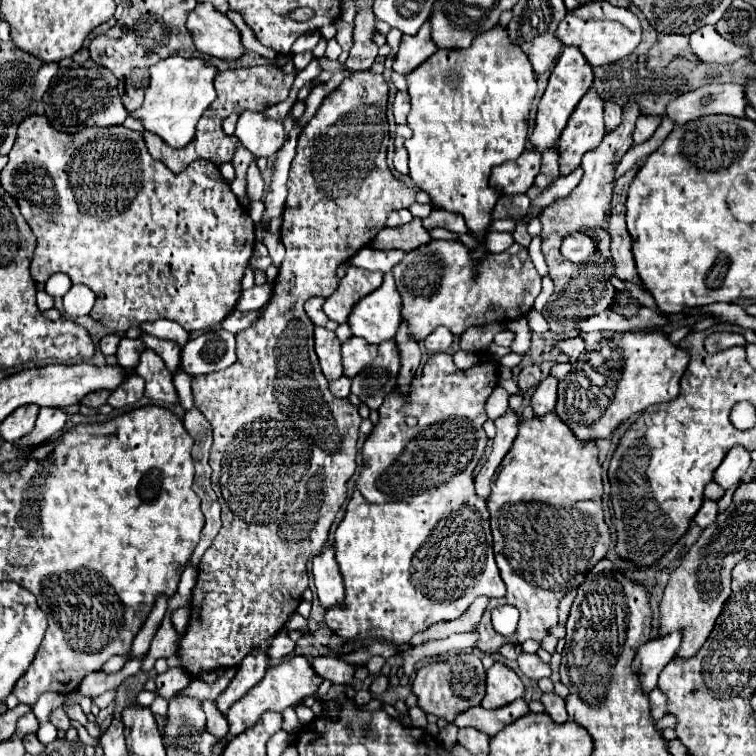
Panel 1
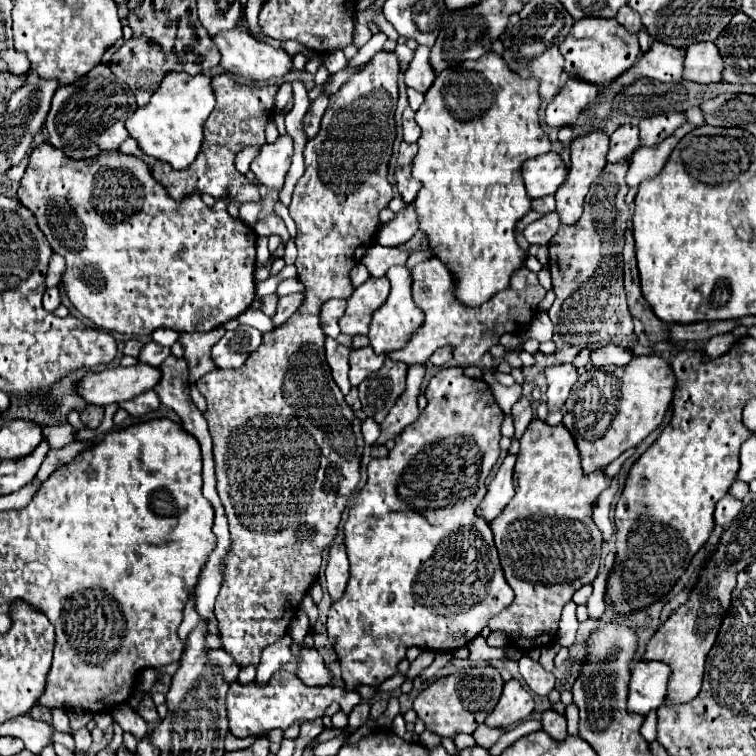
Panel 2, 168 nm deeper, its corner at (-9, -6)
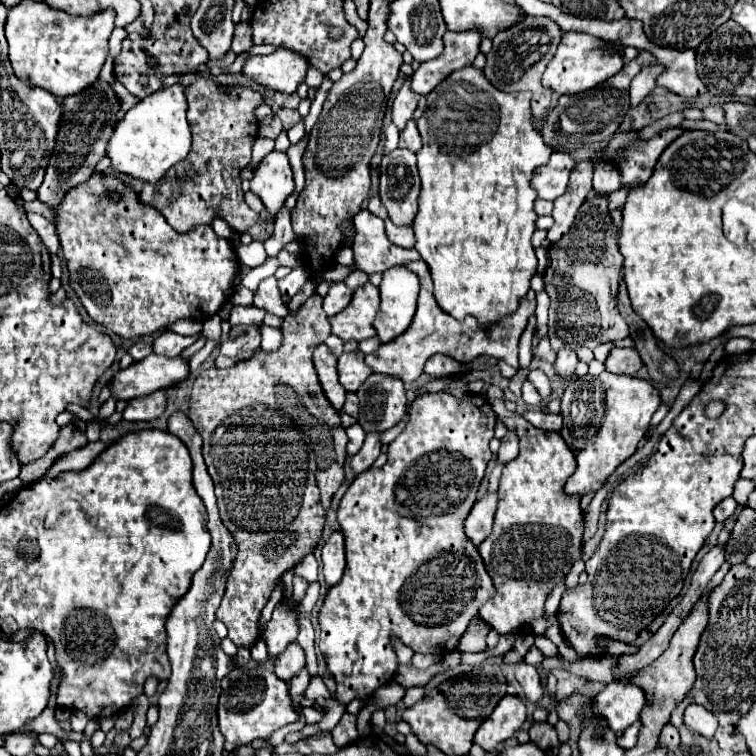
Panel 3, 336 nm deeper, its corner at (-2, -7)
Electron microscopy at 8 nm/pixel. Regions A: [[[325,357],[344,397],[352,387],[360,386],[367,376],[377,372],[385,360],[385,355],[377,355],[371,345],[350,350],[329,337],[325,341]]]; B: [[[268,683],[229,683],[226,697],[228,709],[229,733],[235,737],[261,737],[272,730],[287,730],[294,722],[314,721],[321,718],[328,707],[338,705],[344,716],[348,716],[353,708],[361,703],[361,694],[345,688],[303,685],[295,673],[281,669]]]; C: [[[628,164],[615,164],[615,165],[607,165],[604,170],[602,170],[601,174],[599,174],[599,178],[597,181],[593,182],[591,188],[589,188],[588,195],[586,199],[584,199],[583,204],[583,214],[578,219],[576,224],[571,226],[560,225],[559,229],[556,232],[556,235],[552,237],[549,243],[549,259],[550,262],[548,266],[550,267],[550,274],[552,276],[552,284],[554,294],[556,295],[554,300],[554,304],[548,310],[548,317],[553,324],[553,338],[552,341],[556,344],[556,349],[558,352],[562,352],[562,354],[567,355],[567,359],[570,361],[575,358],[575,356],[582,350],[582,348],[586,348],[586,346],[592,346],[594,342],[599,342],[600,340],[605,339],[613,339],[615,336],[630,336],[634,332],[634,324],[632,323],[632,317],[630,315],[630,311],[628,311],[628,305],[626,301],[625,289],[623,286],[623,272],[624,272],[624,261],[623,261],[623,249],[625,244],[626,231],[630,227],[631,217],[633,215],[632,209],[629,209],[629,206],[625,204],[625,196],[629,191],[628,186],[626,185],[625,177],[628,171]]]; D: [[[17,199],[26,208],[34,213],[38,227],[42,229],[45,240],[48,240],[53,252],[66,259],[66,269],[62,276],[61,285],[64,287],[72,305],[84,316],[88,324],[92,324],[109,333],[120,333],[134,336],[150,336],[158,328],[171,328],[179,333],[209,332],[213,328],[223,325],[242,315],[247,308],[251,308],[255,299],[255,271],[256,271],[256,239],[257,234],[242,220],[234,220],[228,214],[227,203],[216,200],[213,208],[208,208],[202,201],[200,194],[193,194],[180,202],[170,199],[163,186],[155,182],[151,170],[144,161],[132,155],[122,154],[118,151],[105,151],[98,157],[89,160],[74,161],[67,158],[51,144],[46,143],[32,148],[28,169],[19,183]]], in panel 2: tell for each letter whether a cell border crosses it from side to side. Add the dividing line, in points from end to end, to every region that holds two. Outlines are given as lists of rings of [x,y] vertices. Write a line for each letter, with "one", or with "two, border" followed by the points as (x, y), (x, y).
A: two, border (351, 350), (348, 355), (348, 381), (353, 386)
B: one
C: one
D: one

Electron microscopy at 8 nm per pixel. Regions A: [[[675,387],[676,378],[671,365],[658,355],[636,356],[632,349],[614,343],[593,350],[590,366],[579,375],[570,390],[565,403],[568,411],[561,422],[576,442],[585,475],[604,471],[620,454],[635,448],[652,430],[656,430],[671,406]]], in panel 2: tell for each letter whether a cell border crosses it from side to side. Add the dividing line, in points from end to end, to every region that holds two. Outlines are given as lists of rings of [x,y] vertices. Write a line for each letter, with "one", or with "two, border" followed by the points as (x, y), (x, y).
A: two, border (635, 355), (628, 364), (622, 366), (610, 364), (603, 367), (590, 366)

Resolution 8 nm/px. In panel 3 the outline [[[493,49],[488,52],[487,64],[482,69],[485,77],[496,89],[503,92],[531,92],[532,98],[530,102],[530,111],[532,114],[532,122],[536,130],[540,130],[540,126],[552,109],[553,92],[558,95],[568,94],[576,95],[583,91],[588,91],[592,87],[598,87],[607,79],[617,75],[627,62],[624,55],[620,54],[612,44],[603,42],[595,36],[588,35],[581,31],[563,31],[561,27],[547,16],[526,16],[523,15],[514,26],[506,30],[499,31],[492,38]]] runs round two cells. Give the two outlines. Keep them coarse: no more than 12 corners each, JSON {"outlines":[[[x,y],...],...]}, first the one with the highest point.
{"outlines":[[[523,15],[492,38],[482,69],[503,92],[531,92],[536,130],[552,109],[542,85],[564,31]],[[564,31],[542,76],[558,95],[576,95],[627,62],[612,44]]]}

